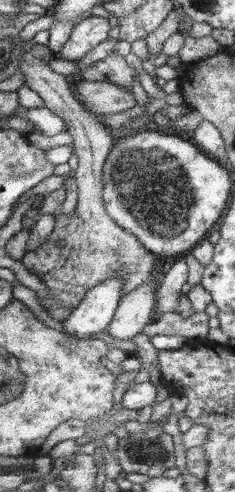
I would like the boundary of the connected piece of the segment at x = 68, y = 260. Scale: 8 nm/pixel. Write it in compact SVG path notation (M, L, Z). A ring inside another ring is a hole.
M36 44L23 55L21 70L26 78L25 86L44 101L46 108L66 121L66 131L74 139L70 146L74 148L72 152L79 162L75 171L78 205L74 213L55 214L55 225L50 236L36 250L28 250L23 261L26 269L50 289L53 299L41 299L42 306L50 317L64 321L87 296L88 291L114 274L120 274L124 280L123 297L142 287L154 274L154 255L135 234L128 233L107 212L103 199L103 169L114 139L110 130L106 131L102 123L98 122L97 115L90 113L74 96L70 89L73 79L54 73L46 64L53 58L50 47ZM57 241L64 241L64 245L58 246Z

